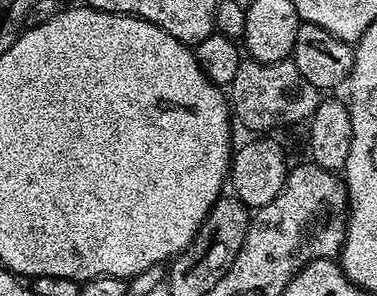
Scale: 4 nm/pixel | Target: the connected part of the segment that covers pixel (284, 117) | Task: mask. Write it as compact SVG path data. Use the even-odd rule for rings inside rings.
M251 57L245 58L238 65L238 74L230 85L231 114L239 126L241 123L249 127L252 133L272 133L275 127L288 127L291 123L307 124L321 98L321 88L310 85L291 58L281 63L259 63Z

